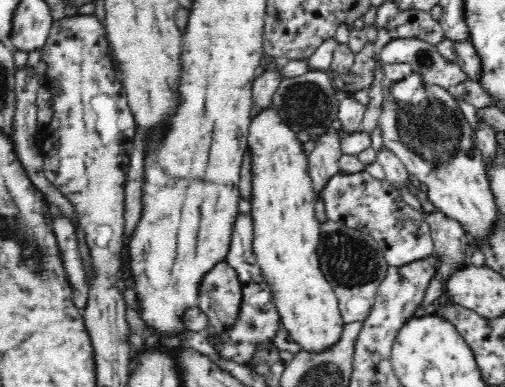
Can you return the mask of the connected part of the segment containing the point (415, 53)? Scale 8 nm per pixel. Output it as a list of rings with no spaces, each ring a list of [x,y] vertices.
[[[398,38],[389,41],[378,51],[382,64],[408,62],[412,71],[420,74],[427,85],[436,84],[448,89],[462,83],[466,72],[456,63],[444,59],[436,46],[416,38]]]

